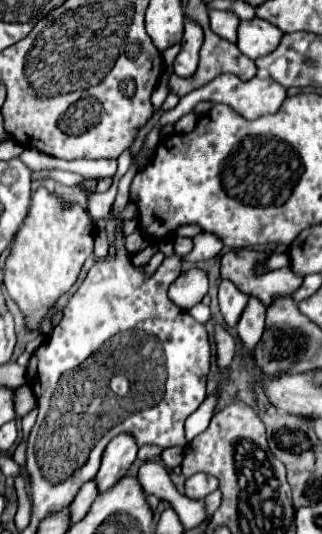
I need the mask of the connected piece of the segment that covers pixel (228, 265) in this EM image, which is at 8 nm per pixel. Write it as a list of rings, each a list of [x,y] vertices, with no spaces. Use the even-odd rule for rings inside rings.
[[[232,250],[222,256],[222,278],[230,280],[244,294],[258,298],[266,308],[280,296],[292,296],[302,276],[294,274],[290,266],[280,270],[266,270],[262,276],[256,274],[256,266],[266,258],[264,250]]]

